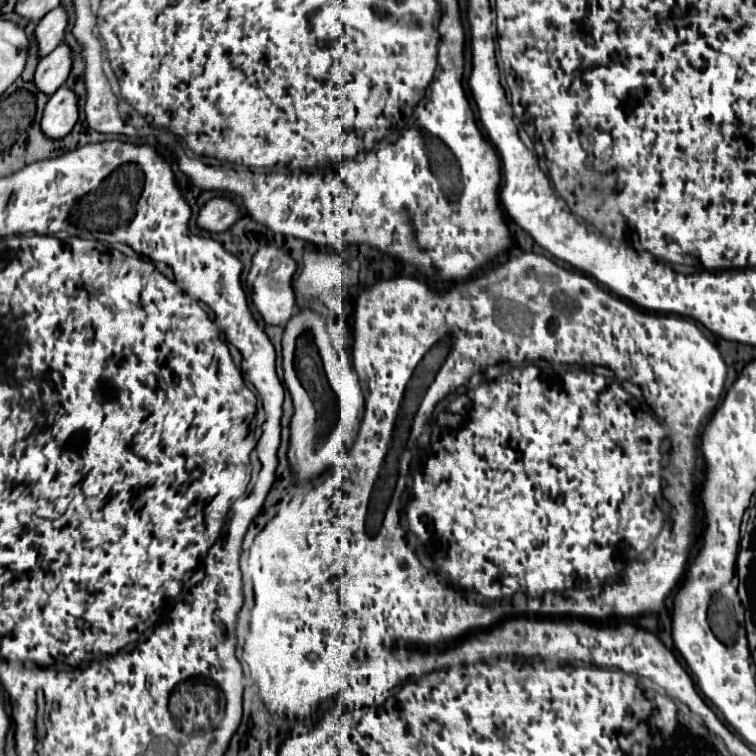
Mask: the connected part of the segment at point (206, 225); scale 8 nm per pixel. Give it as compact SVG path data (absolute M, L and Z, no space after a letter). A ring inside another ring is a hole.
M211 198L197 214L197 226L207 232L225 232L239 216L239 208L227 198Z

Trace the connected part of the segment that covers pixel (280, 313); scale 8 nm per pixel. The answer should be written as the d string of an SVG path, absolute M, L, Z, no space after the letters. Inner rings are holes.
M273 244L259 248L257 254L253 256L253 264L245 282L247 282L247 292L251 294L253 306L257 308L265 324L285 326L289 318L295 314L295 292L291 286L291 276L295 274L295 268L297 268L295 260Z

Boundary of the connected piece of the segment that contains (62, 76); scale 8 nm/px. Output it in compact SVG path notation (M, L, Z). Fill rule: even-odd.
M59 44L47 58L39 60L33 82L39 92L51 96L57 88L63 86L71 72L71 50L65 44Z

